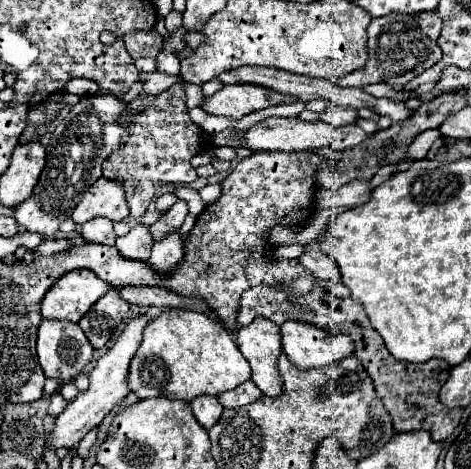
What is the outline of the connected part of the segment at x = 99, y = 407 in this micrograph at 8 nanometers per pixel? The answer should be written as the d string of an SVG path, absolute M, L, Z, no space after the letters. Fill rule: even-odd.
M137 315L137 317L133 317L133 319L125 325L125 329L123 329L123 333L119 335L119 339L115 341L115 345L95 363L95 367L93 367L93 371L91 371L91 385L89 385L89 391L79 393L79 397L77 397L75 401L71 401L71 403L67 405L67 409L65 409L61 415L57 415L55 429L53 429L53 433L47 435L47 439L45 439L51 449L57 449L57 447L65 447L65 449L75 447L75 445L85 437L85 433L87 433L89 429L93 429L95 425L99 425L99 423L105 419L105 415L107 415L113 407L117 407L117 405L131 393L131 389L129 389L129 385L127 385L129 363L131 363L131 359L135 357L137 347L141 345L143 329L147 327L149 321L151 321L149 315Z

